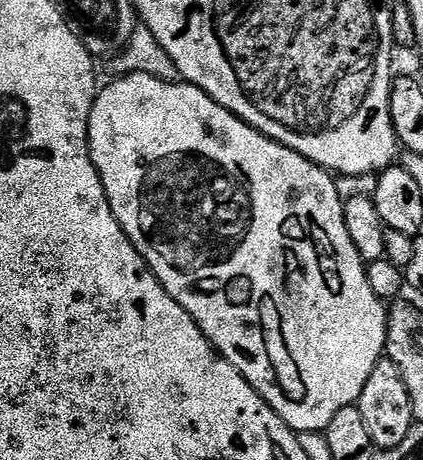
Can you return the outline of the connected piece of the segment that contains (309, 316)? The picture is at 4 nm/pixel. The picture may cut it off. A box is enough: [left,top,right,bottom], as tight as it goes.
[88,73,389,434]

